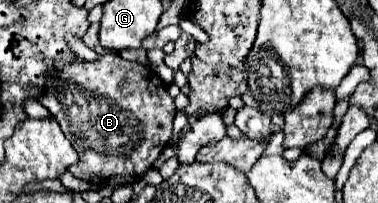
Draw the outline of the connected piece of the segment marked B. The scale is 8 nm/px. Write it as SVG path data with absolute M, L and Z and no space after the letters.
M110 53L102 55L98 61L92 63L78 59L58 77L64 83L46 83L46 91L40 103L54 115L64 135L78 151L80 161L68 169L74 177L94 183L98 187L118 187L138 181L148 169L152 169L152 165L172 137L172 119L176 115L176 107L174 99L168 95L166 83L156 75L150 65L146 67L140 63L130 63L116 53Z

